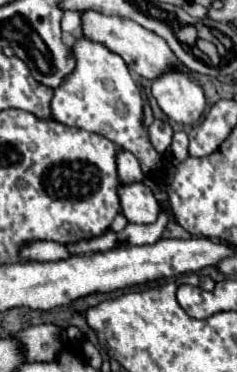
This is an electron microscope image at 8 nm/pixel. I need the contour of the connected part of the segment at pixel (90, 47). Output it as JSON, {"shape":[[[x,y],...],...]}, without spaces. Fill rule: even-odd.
{"shape":[[[77,38],[71,46],[71,54],[75,58],[75,70],[55,90],[51,102],[53,118],[61,124],[83,128],[117,142],[139,158],[145,174],[161,170],[165,166],[165,158],[149,142],[147,128],[141,122],[143,98],[125,60],[111,52],[105,44],[91,42],[87,38]]]}

